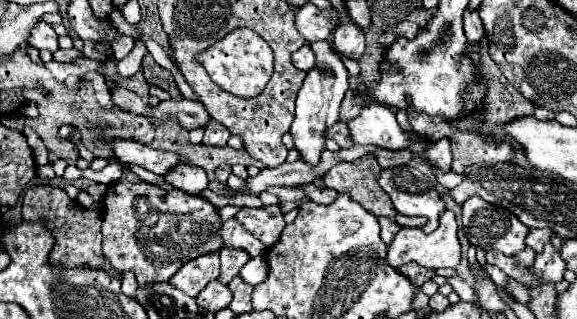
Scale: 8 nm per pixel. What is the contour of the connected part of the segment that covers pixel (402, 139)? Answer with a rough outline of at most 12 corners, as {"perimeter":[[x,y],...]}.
{"perimeter":[[364,105],[348,123],[354,145],[408,149],[416,133],[404,133],[394,109]]}

